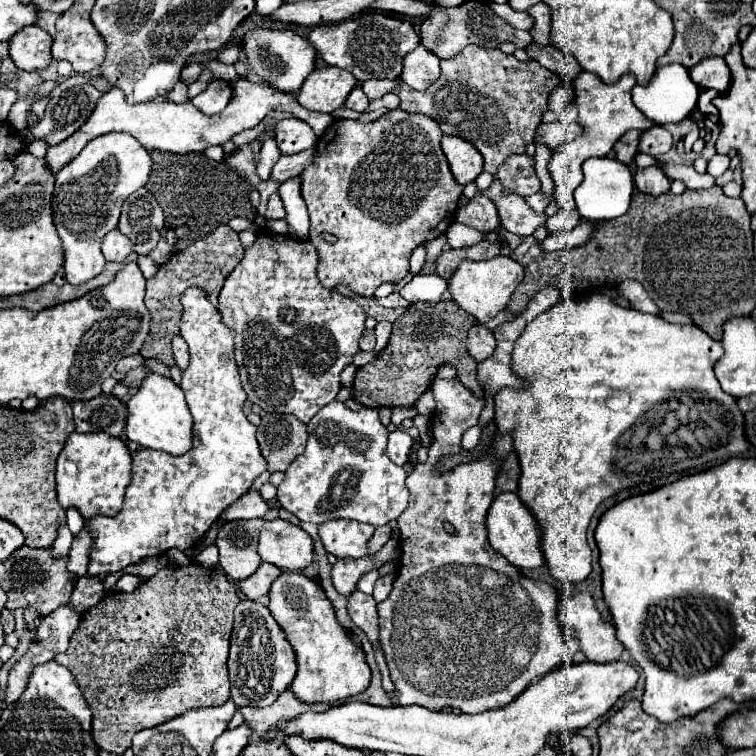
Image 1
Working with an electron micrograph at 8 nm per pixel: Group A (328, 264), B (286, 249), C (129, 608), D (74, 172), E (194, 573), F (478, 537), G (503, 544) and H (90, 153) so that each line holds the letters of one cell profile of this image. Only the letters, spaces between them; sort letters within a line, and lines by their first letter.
A
B
C E
D H
F
G

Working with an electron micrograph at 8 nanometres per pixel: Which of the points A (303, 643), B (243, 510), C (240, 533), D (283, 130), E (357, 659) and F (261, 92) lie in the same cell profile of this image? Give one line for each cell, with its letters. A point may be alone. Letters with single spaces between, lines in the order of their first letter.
A E
B
C
D
F

